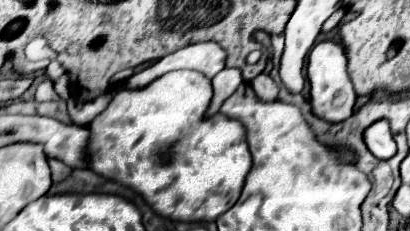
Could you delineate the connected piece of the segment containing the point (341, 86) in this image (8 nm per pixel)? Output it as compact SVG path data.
M319 42L309 52L309 64L307 64L307 78L311 84L311 108L313 114L319 116L325 122L343 122L353 114L355 106L355 90L353 82L347 74L347 56L343 52L343 46L337 42Z

